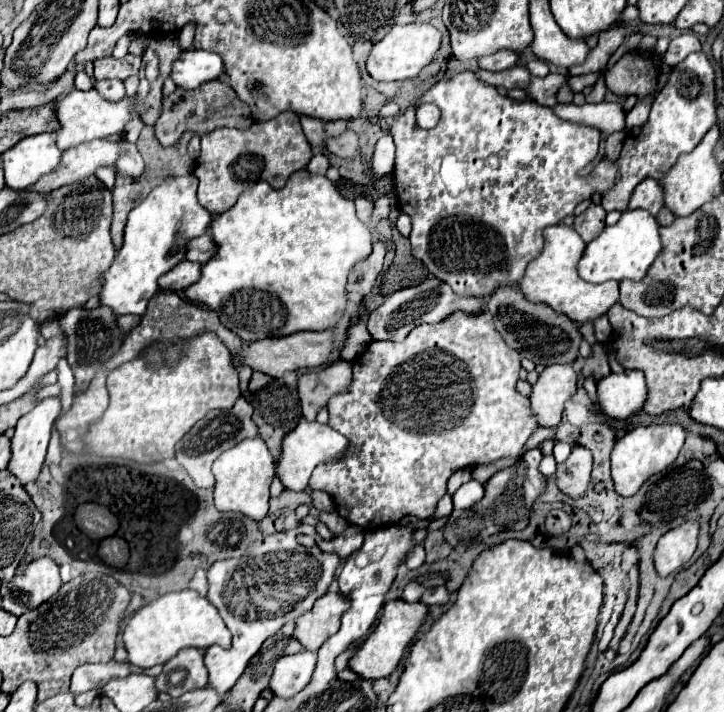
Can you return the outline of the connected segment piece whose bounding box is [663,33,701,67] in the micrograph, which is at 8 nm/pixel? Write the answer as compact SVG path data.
M683 33L683 35L679 35L679 37L675 37L675 39L671 41L671 45L669 45L669 49L667 49L663 61L665 61L669 67L675 67L675 65L679 65L687 55L691 55L691 53L695 53L695 51L699 51L699 49L701 49L701 43L699 43L697 35L695 35L695 33Z

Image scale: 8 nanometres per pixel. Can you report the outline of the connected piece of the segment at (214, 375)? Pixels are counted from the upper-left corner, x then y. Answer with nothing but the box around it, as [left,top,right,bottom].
[83,333,239,463]

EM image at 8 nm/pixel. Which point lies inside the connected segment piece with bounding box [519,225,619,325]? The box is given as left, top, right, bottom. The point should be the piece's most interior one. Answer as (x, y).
(552, 278)

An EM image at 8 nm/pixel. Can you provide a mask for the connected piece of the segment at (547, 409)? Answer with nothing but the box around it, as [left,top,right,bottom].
[529,363,577,427]

